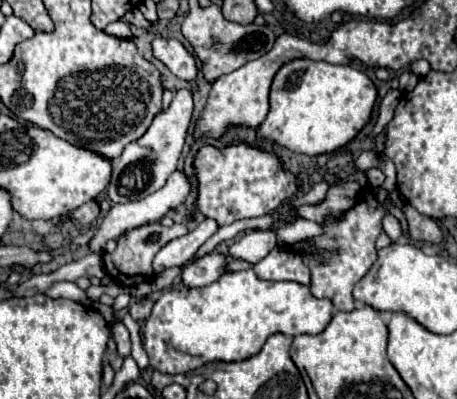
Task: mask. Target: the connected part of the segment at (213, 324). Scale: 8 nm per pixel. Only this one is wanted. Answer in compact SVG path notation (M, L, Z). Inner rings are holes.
M248 268L242 272L224 272L216 282L204 288L164 290L146 322L156 324L156 334L166 344L208 364L212 360L246 360L258 354L268 336L276 332L288 336L320 334L332 316L332 302L328 298L314 298L308 286L262 280Z

